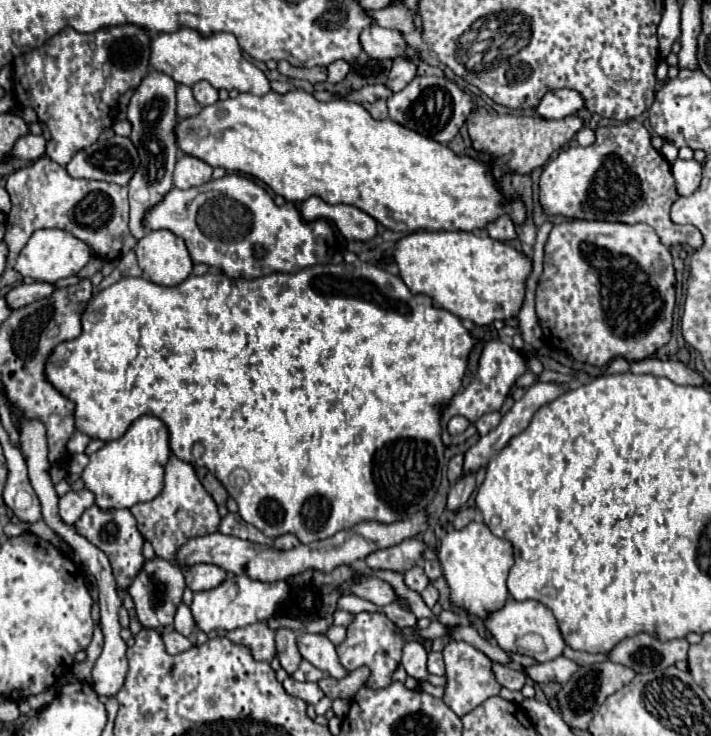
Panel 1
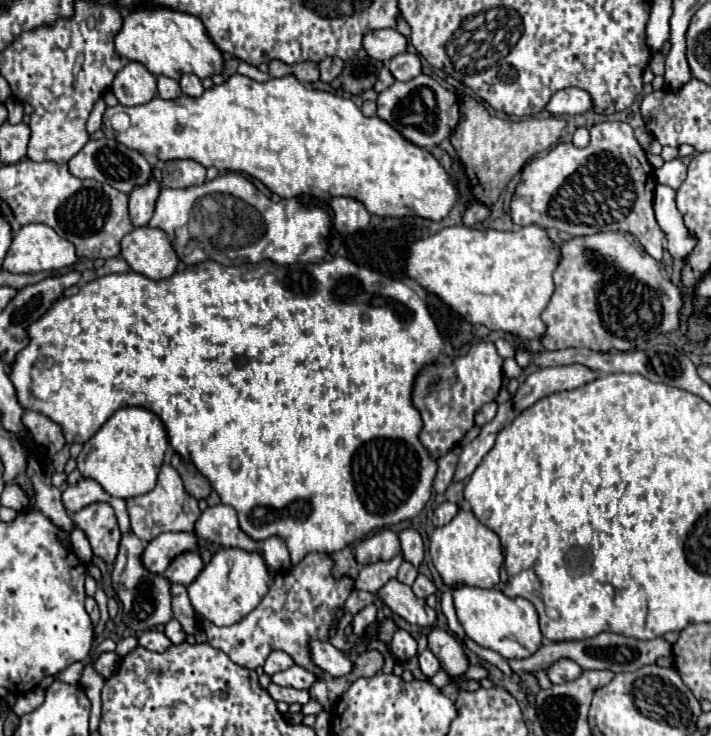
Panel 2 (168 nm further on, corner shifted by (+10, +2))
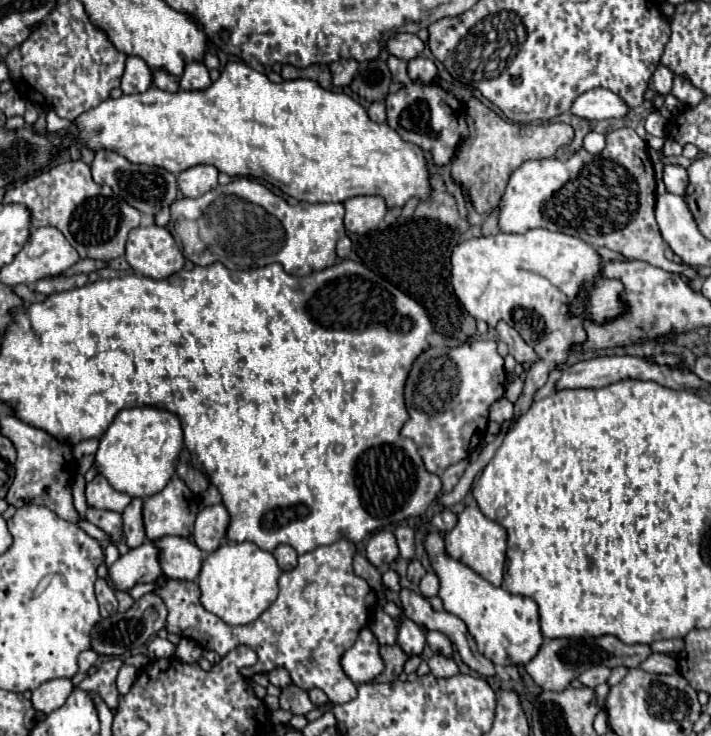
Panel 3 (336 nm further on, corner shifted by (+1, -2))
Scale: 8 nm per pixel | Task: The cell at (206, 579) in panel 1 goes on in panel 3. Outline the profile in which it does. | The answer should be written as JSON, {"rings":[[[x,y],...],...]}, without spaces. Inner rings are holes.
{"rings":[[[162,537],[162,541],[154,541],[156,549],[158,549],[158,561],[160,561],[160,569],[166,577],[170,579],[186,579],[186,581],[194,581],[202,569],[202,551],[188,539],[184,537]]]}

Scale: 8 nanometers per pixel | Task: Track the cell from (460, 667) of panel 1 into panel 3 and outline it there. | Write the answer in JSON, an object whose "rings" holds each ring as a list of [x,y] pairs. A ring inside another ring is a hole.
{"rings":[[[428,631],[426,633],[426,643],[430,645],[430,649],[434,653],[440,653],[444,657],[452,657],[452,643],[450,643],[450,639],[444,633],[440,633],[440,631]]]}

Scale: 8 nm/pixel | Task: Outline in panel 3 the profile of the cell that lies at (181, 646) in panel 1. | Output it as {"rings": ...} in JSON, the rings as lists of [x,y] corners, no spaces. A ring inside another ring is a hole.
{"rings":[[[154,637],[148,643],[148,657],[152,661],[162,659],[162,657],[174,657],[174,651],[176,651],[176,647],[168,639],[162,639],[162,637]]]}

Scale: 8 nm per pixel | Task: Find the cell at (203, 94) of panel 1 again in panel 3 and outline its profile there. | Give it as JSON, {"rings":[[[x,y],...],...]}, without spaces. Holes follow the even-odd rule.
{"rings":[[[200,61],[186,63],[184,73],[180,77],[180,87],[188,91],[198,91],[198,89],[206,89],[208,85],[210,85],[210,75],[206,65]]]}

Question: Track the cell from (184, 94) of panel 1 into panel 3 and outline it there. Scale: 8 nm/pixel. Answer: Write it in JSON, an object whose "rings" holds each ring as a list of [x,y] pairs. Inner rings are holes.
{"rings":[[[154,69],[152,71],[152,81],[158,89],[166,89],[170,93],[176,93],[178,91],[178,79],[170,73],[166,73],[164,69]]]}

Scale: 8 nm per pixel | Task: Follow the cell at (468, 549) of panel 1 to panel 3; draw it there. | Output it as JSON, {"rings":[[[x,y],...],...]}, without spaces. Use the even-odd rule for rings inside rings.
{"rings":[[[468,505],[458,515],[456,527],[444,539],[446,539],[446,549],[454,559],[458,559],[460,563],[476,571],[480,577],[484,577],[492,585],[502,583],[504,561],[506,561],[506,555],[504,555],[506,553],[506,529],[500,523],[484,517],[476,505]]]}

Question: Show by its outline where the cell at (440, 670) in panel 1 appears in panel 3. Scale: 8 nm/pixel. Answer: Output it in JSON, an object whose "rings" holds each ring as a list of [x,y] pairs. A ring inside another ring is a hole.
{"rings":[[[436,653],[428,661],[428,665],[430,665],[430,673],[434,677],[452,677],[452,675],[458,675],[458,665],[450,657],[442,657],[442,655]]]}

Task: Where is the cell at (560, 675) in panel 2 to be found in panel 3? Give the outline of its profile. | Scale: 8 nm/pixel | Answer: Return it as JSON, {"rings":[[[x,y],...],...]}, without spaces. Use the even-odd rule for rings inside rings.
{"rings":[[[592,667],[592,669],[588,669],[586,673],[582,673],[578,679],[586,685],[586,687],[596,687],[596,685],[600,685],[600,683],[606,683],[608,681],[608,677],[610,677],[610,669],[606,669],[606,667]]]}

